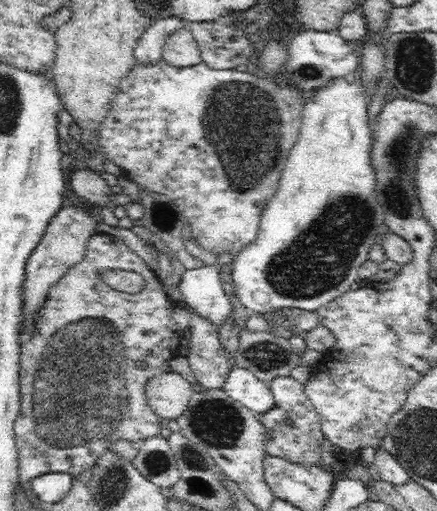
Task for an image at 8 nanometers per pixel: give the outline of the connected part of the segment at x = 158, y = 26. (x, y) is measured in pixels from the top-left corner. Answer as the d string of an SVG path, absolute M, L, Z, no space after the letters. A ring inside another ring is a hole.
M167 17L167 19L159 19L155 21L141 35L141 40L137 42L134 49L134 59L137 65L149 65L149 63L157 63L162 59L162 49L169 37L179 29L188 26L179 17Z

